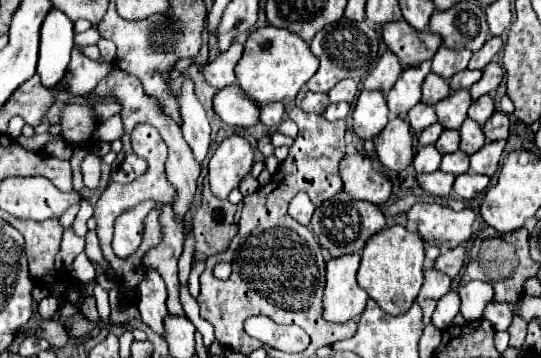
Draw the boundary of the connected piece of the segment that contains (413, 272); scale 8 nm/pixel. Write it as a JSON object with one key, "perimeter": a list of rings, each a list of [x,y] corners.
{"perimeter":[[[394,225],[382,229],[370,241],[366,241],[358,269],[358,285],[386,313],[390,315],[406,313],[422,287],[422,277],[424,277],[424,241],[418,233],[410,233],[402,225]]]}

